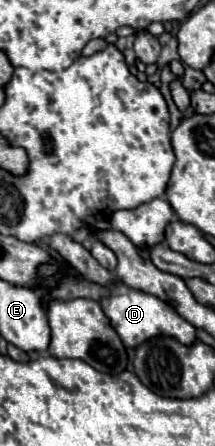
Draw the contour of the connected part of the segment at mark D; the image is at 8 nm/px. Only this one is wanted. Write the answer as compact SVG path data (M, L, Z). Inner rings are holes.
M124 290L124 292L114 292L108 298L100 300L104 314L108 314L114 330L120 334L122 342L126 346L138 346L140 342L146 342L148 338L154 336L170 336L176 338L178 342L182 342L184 346L192 346L194 342L198 342L196 338L196 328L184 320L174 308L172 304L152 296L152 294L144 294L140 290Z

